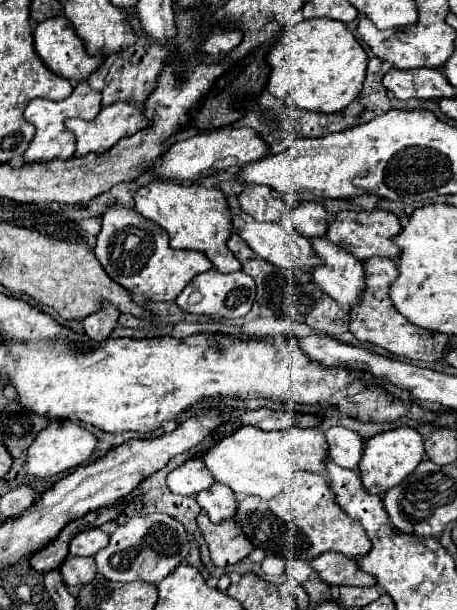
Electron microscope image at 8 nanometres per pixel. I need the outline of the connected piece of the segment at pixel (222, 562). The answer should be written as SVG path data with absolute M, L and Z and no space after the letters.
M200 513L196 521L198 521L198 529L202 531L208 543L214 565L218 567L236 565L254 551L252 543L246 539L242 529L234 521L224 521L222 525L214 525L206 517L206 513Z

